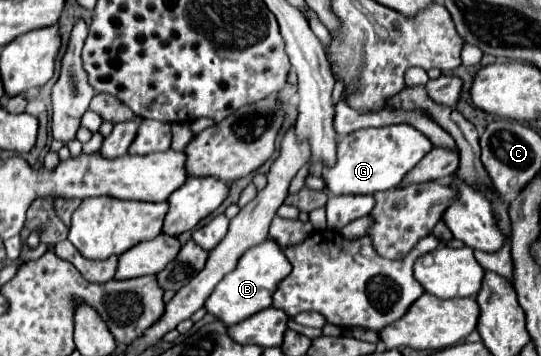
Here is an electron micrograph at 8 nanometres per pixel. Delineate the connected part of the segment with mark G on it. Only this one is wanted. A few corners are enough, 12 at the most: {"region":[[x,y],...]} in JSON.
{"region":[[412,125],[368,127],[324,171],[334,195],[396,187],[428,151]]}

